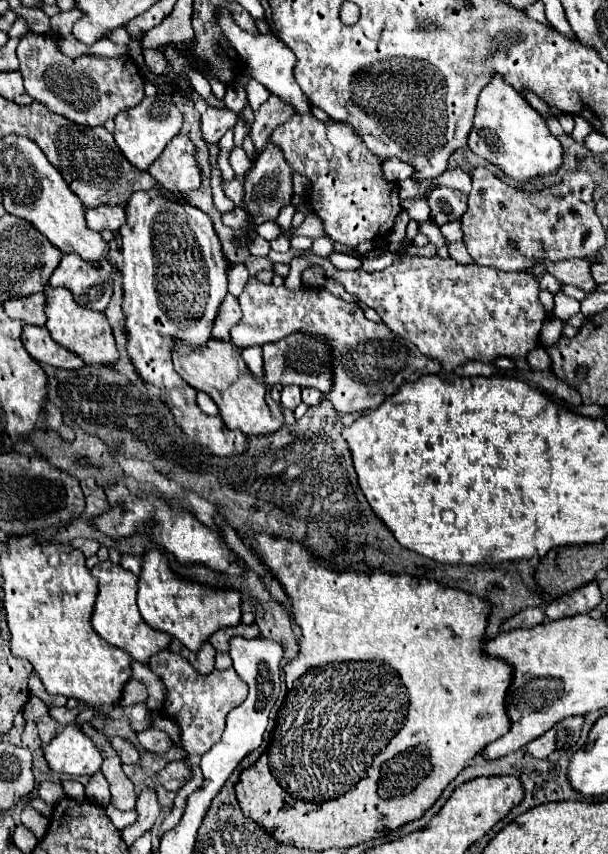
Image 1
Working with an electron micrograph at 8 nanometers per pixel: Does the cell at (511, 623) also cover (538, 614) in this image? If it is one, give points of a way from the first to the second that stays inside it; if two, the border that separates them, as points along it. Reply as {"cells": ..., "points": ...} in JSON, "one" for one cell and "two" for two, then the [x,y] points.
{"cells":"one","points":[[524,613]]}

